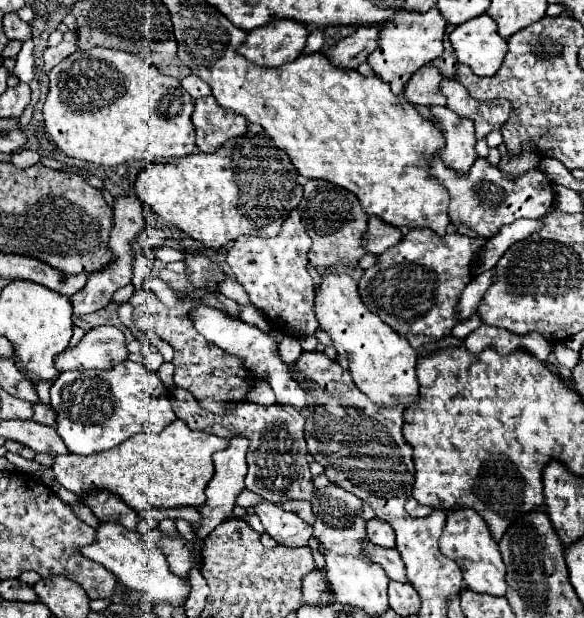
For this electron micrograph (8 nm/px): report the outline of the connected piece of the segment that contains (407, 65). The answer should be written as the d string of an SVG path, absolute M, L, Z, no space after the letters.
M437 6L425 14L417 14L411 10L397 12L389 24L385 24L379 32L379 46L369 54L369 66L375 70L381 80L389 82L393 94L401 96L405 84L409 78L423 66L427 66L431 60L439 58L443 54L443 36L447 32L447 22L441 18L441 12Z

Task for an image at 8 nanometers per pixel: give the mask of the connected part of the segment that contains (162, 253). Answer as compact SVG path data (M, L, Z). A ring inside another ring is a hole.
M161 246L161 248L153 250L153 254L155 254L155 258L161 260L163 264L167 264L167 262L179 262L179 260L183 260L183 256L185 256L181 250L169 248L169 246Z

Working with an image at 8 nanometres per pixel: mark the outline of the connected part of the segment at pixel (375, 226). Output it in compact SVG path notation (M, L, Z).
M369 218L367 220L367 232L363 234L365 252L379 256L389 246L397 244L401 238L403 238L403 232L399 228L393 228L393 226L389 226L377 218Z

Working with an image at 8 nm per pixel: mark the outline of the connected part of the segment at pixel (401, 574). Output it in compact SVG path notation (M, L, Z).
M365 544L365 554L369 556L369 560L377 562L379 566L383 566L383 570L387 572L387 576L391 580L397 580L397 582L409 582L407 580L407 574L405 574L405 564L399 556L399 552L393 548L379 548L375 544Z

